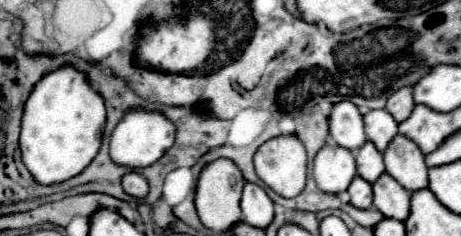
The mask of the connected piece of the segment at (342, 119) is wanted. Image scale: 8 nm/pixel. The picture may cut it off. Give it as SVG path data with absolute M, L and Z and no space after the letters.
M347 100L333 106L333 112L329 116L329 132L337 146L353 152L367 142L367 136L363 132L363 118L357 106Z

